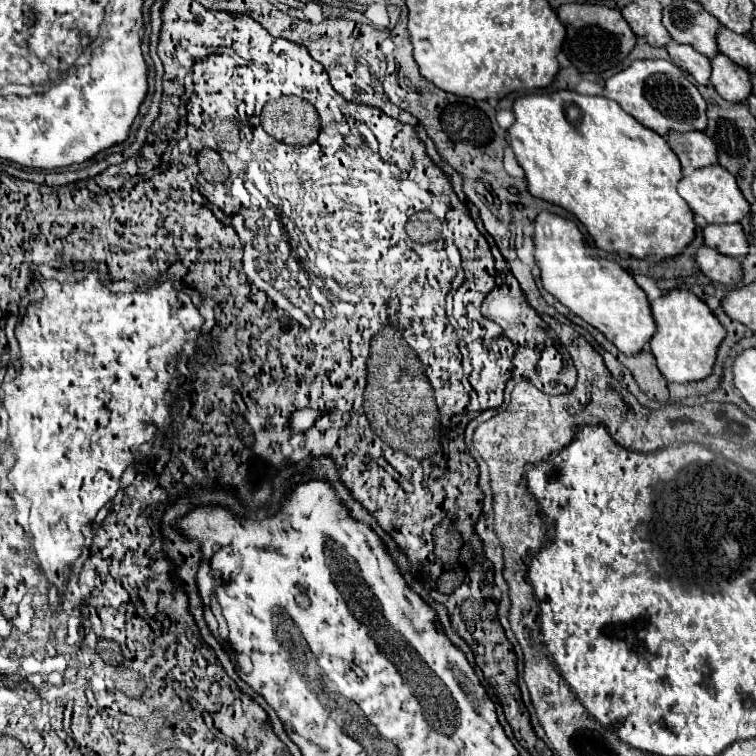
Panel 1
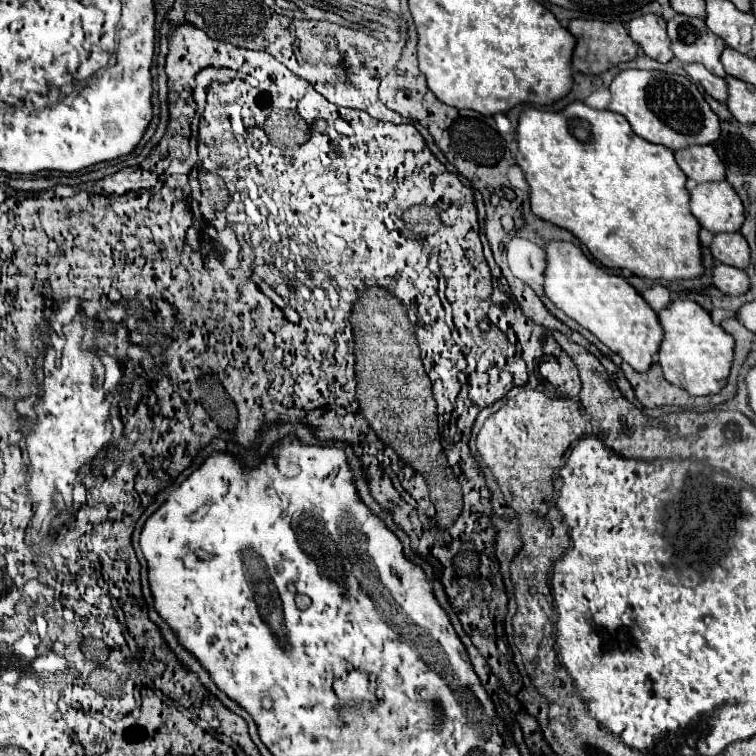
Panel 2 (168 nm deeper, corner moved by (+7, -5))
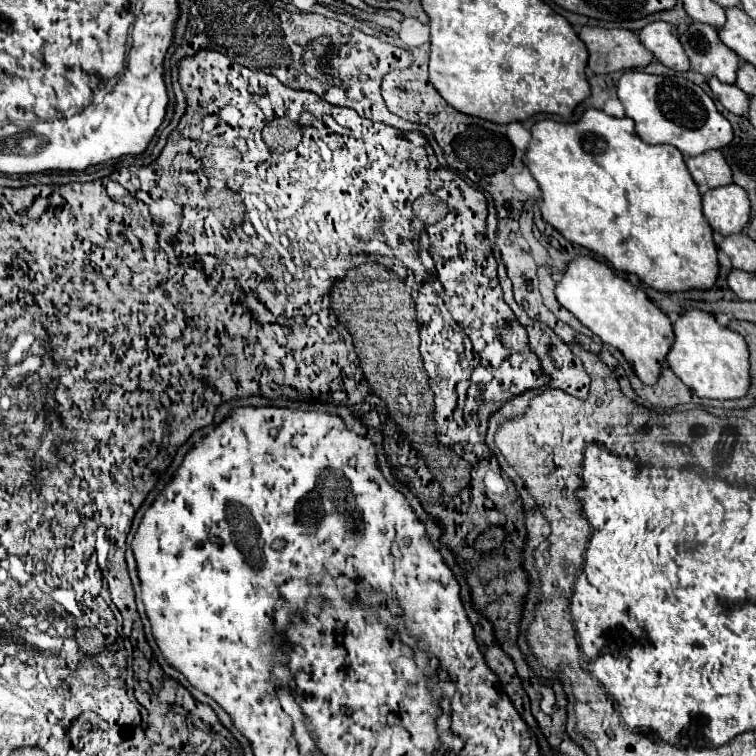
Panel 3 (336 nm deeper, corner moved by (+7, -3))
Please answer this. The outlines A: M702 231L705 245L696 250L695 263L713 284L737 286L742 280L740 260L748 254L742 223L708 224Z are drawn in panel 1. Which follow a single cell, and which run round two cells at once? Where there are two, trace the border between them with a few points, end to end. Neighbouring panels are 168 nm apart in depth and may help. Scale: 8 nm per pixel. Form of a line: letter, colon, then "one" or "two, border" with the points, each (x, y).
A: two, border (705, 245), (722, 253), (739, 260)

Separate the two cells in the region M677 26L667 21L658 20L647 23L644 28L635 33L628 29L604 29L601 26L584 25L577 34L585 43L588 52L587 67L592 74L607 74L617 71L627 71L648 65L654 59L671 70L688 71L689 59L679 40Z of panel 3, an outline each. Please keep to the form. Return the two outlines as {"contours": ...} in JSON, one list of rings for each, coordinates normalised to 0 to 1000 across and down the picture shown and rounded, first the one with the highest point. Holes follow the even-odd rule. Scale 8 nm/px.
{"contours":[[[[870,26],[856,30],[841,44],[849,60],[864,70],[864,77],[888,93],[910,94],[911,78],[898,53],[896,34]]],[[[772,33],[763,42],[778,69],[776,89],[783,98],[803,98],[848,90],[865,79],[840,42]]]]}

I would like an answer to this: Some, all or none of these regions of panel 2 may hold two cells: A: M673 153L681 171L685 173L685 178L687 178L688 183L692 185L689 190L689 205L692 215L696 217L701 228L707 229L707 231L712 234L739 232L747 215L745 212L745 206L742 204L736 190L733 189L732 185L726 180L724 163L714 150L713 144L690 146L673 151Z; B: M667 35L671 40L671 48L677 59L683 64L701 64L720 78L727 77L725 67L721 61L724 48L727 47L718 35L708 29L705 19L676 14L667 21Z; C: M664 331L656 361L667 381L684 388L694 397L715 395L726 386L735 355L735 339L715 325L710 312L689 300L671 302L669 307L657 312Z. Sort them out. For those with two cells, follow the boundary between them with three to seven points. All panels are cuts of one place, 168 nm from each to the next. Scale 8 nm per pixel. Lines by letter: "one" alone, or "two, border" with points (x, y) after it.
A: two, border (725, 180), (699, 182), (692, 185)
B: one
C: one

